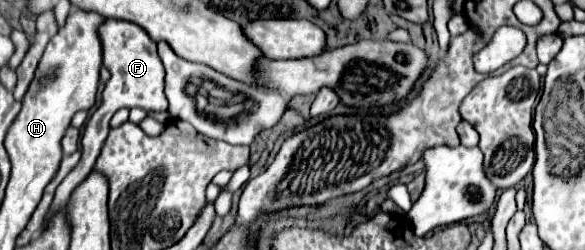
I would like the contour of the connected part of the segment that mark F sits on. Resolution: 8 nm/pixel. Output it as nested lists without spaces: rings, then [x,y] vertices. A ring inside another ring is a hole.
[[[105,20],[99,26],[97,32],[99,32],[101,50],[103,50],[103,66],[111,72],[111,78],[109,78],[109,82],[103,90],[103,104],[99,106],[99,110],[85,124],[85,132],[83,132],[83,138],[81,138],[81,162],[57,186],[55,198],[51,202],[51,208],[45,216],[43,226],[47,226],[47,222],[55,214],[65,210],[65,204],[67,204],[71,192],[75,190],[75,186],[81,184],[85,180],[85,176],[89,176],[89,172],[93,170],[95,160],[101,152],[101,146],[107,138],[109,120],[119,108],[143,108],[147,112],[149,110],[167,112],[167,100],[165,100],[165,94],[163,94],[165,70],[163,70],[163,64],[161,64],[159,54],[157,54],[157,44],[153,44],[149,40],[145,30],[137,28],[137,24],[129,24],[129,22],[121,22],[121,20]]]

